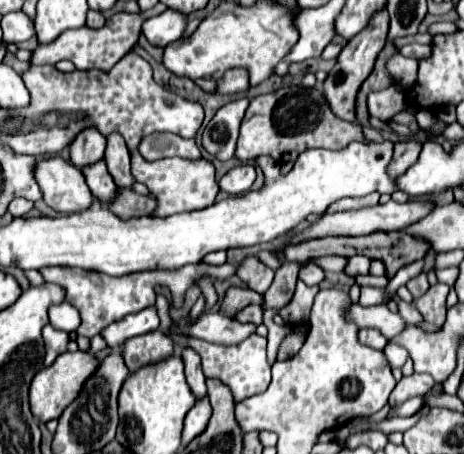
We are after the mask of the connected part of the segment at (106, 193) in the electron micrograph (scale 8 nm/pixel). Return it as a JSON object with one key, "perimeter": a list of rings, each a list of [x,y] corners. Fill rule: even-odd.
{"perimeter":[[[104,162],[92,164],[92,168],[84,168],[82,172],[84,172],[84,176],[86,176],[86,184],[88,184],[88,188],[92,190],[94,198],[98,198],[100,204],[102,204],[104,208],[108,208],[108,206],[116,200],[116,196],[118,196],[120,190],[118,190],[118,186],[114,184],[112,176],[108,176],[106,164],[104,164]]]}

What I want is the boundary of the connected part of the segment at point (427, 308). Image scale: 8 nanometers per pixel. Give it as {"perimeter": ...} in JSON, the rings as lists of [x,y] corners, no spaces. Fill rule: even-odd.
{"perimeter":[[[446,284],[430,286],[430,290],[414,300],[414,308],[426,318],[426,322],[434,326],[442,326],[446,322],[446,296],[448,296]]]}

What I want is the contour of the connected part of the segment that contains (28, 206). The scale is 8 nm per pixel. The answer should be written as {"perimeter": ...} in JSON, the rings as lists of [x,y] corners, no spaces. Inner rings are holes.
{"perimeter":[[[16,198],[16,200],[8,206],[8,212],[10,212],[14,218],[18,218],[18,216],[24,216],[26,212],[30,212],[32,208],[34,208],[32,202],[28,202],[28,200],[24,200],[24,198]]]}

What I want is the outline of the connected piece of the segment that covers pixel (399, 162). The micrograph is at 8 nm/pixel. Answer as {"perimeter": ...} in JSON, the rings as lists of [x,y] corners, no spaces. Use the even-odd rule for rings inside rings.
{"perimeter":[[[400,140],[394,144],[394,152],[396,152],[396,160],[392,160],[392,172],[404,172],[404,168],[408,168],[408,164],[418,160],[422,144],[418,140]]]}

